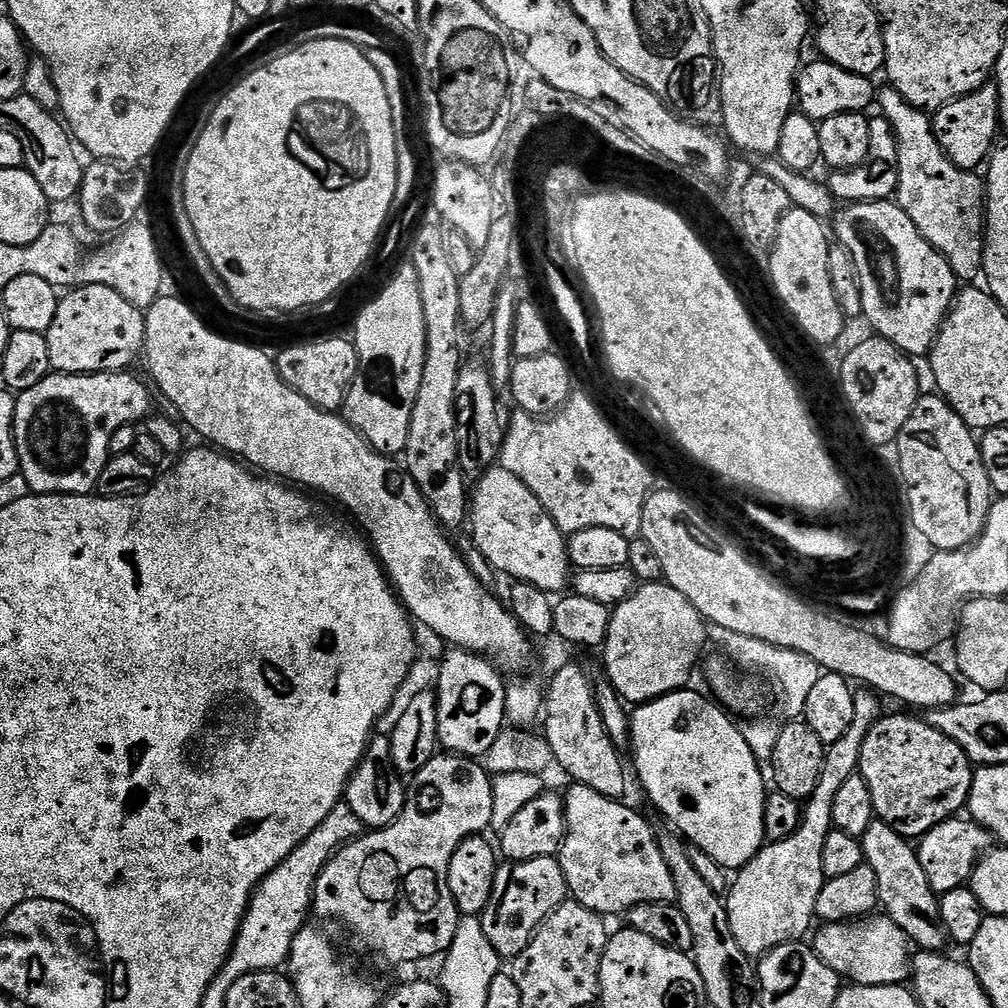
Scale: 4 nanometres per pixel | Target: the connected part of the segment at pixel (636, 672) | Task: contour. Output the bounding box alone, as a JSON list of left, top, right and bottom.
[602,582,708,706]

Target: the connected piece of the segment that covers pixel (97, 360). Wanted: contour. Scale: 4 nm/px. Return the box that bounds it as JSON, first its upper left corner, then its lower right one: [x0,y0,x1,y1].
[46,283,145,376]

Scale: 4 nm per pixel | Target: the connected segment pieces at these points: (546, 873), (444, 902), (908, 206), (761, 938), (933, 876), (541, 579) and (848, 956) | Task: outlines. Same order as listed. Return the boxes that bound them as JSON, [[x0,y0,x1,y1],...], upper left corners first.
[[480,856,570,958],[314,754,494,968],[878,86,986,282],[726,691,882,958],[918,818,993,894],[470,466,570,594],[814,914,914,986]]

